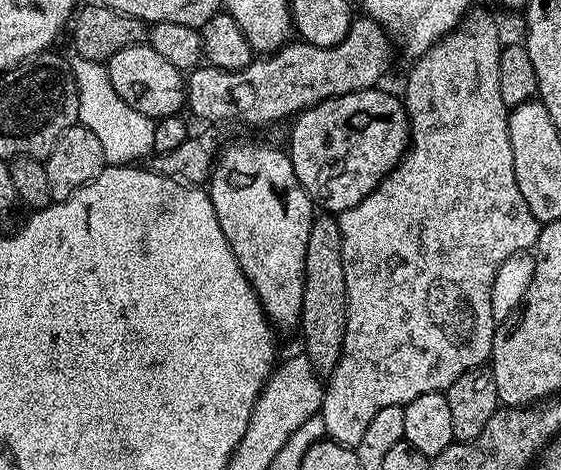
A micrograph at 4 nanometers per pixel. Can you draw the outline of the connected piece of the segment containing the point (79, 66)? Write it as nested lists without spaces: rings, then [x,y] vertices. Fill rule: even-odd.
[[[75,57],[70,60],[70,64],[77,85],[78,122],[89,129],[89,133],[97,136],[104,164],[135,165],[143,161],[139,159],[145,158],[147,154],[150,156],[155,151],[153,129],[156,120],[133,109],[133,105],[125,105],[125,101],[117,97],[117,89],[113,89],[106,66],[100,60]]]

